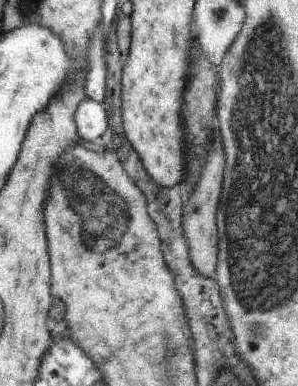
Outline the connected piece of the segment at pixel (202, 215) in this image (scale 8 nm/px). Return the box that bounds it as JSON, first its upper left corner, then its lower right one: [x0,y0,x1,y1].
[181,129,224,278]

